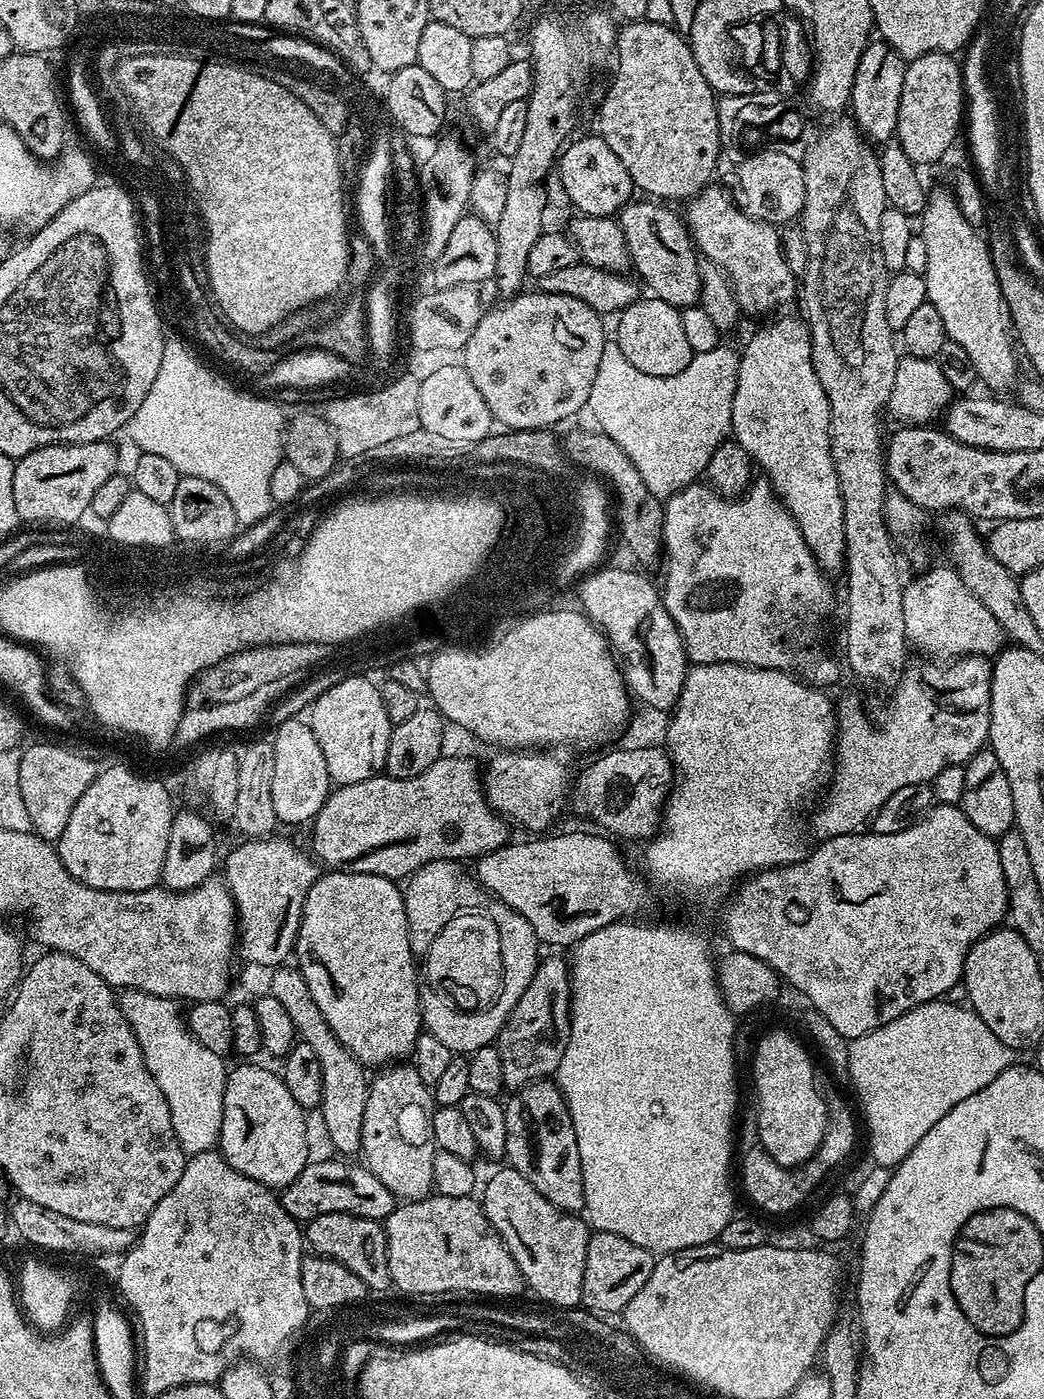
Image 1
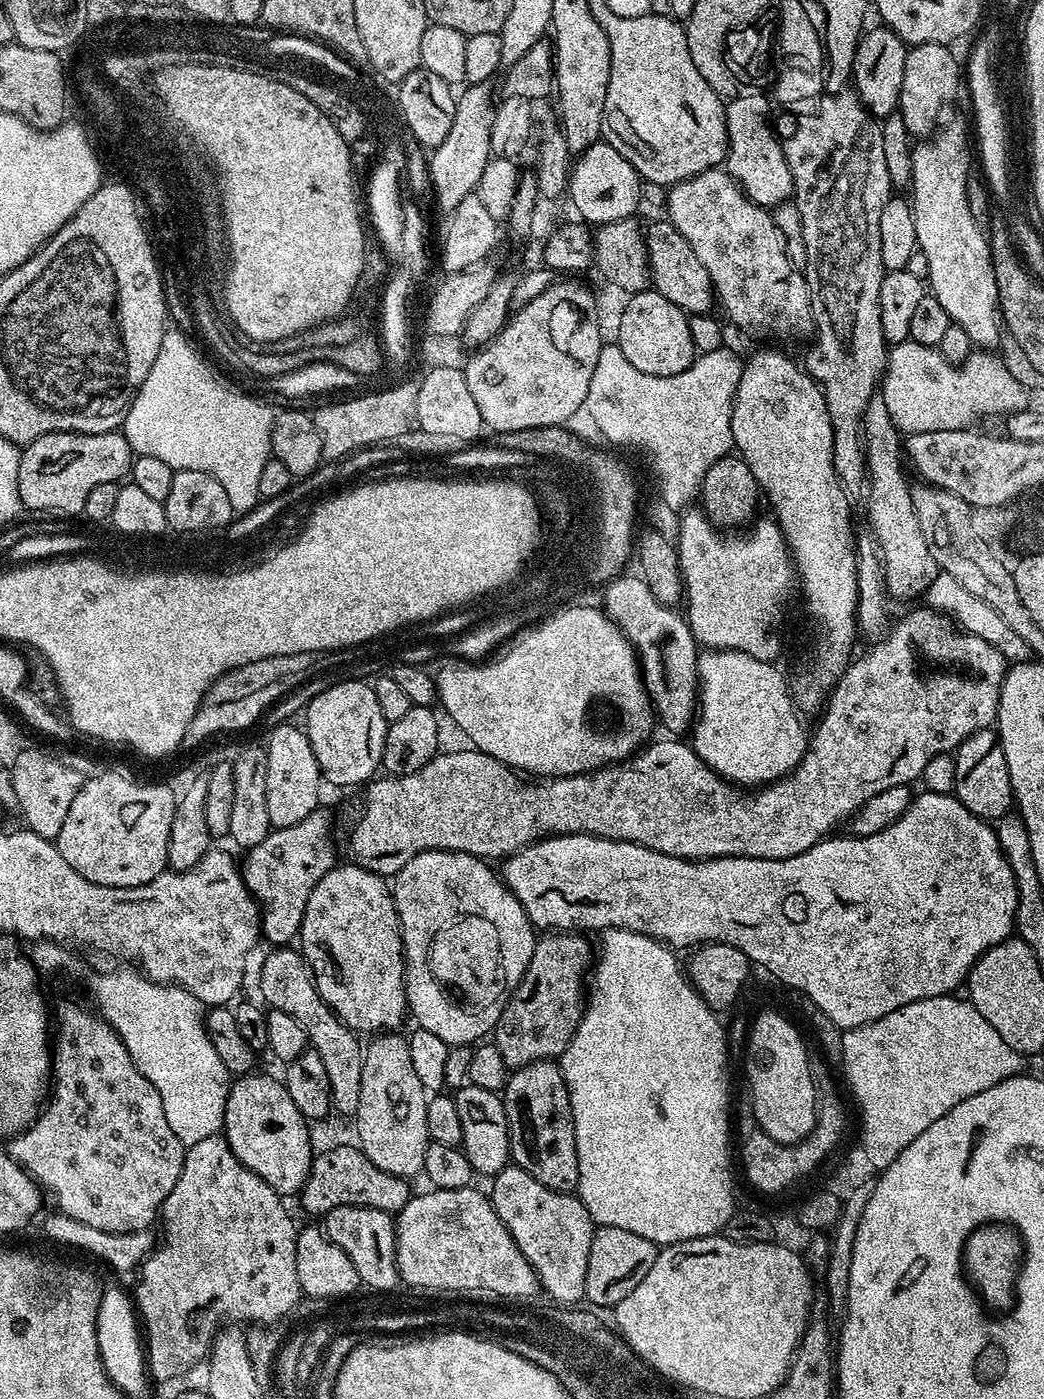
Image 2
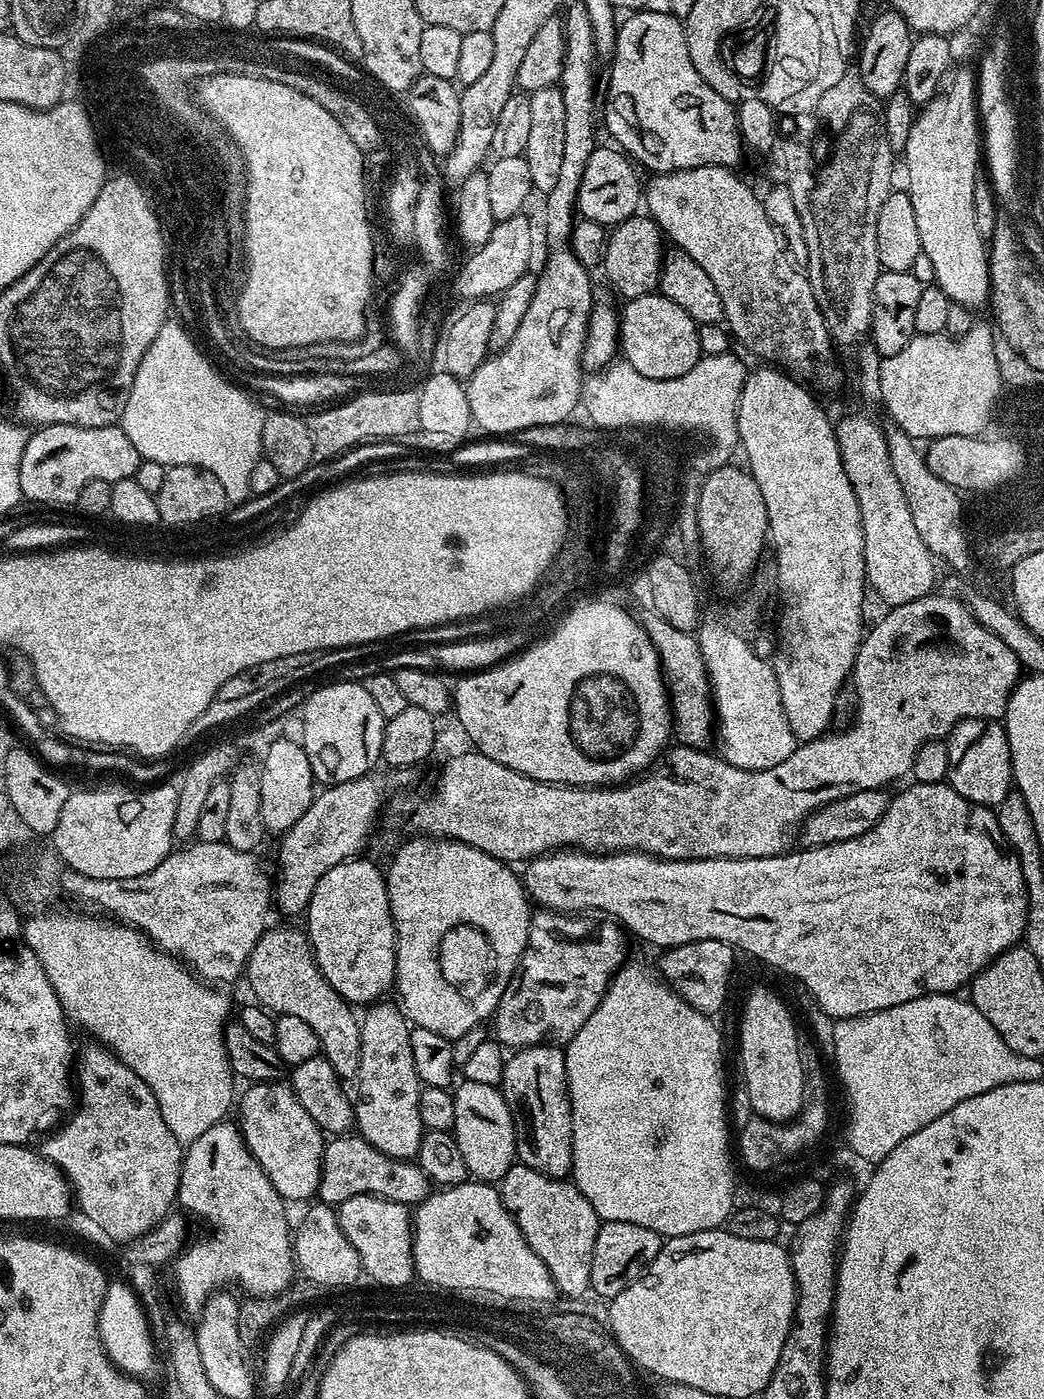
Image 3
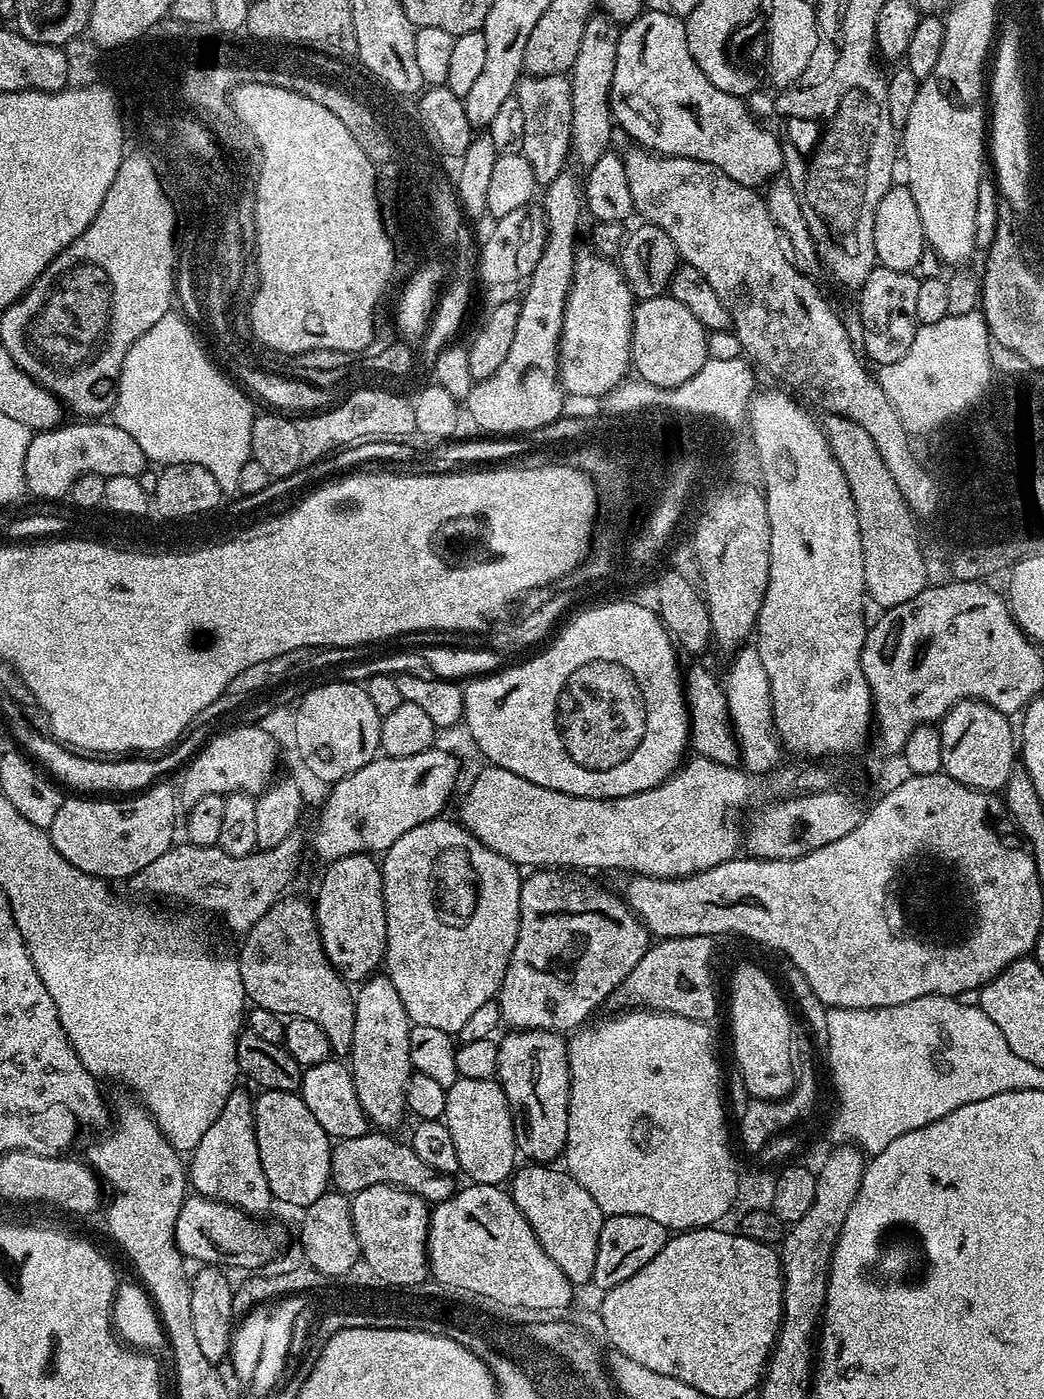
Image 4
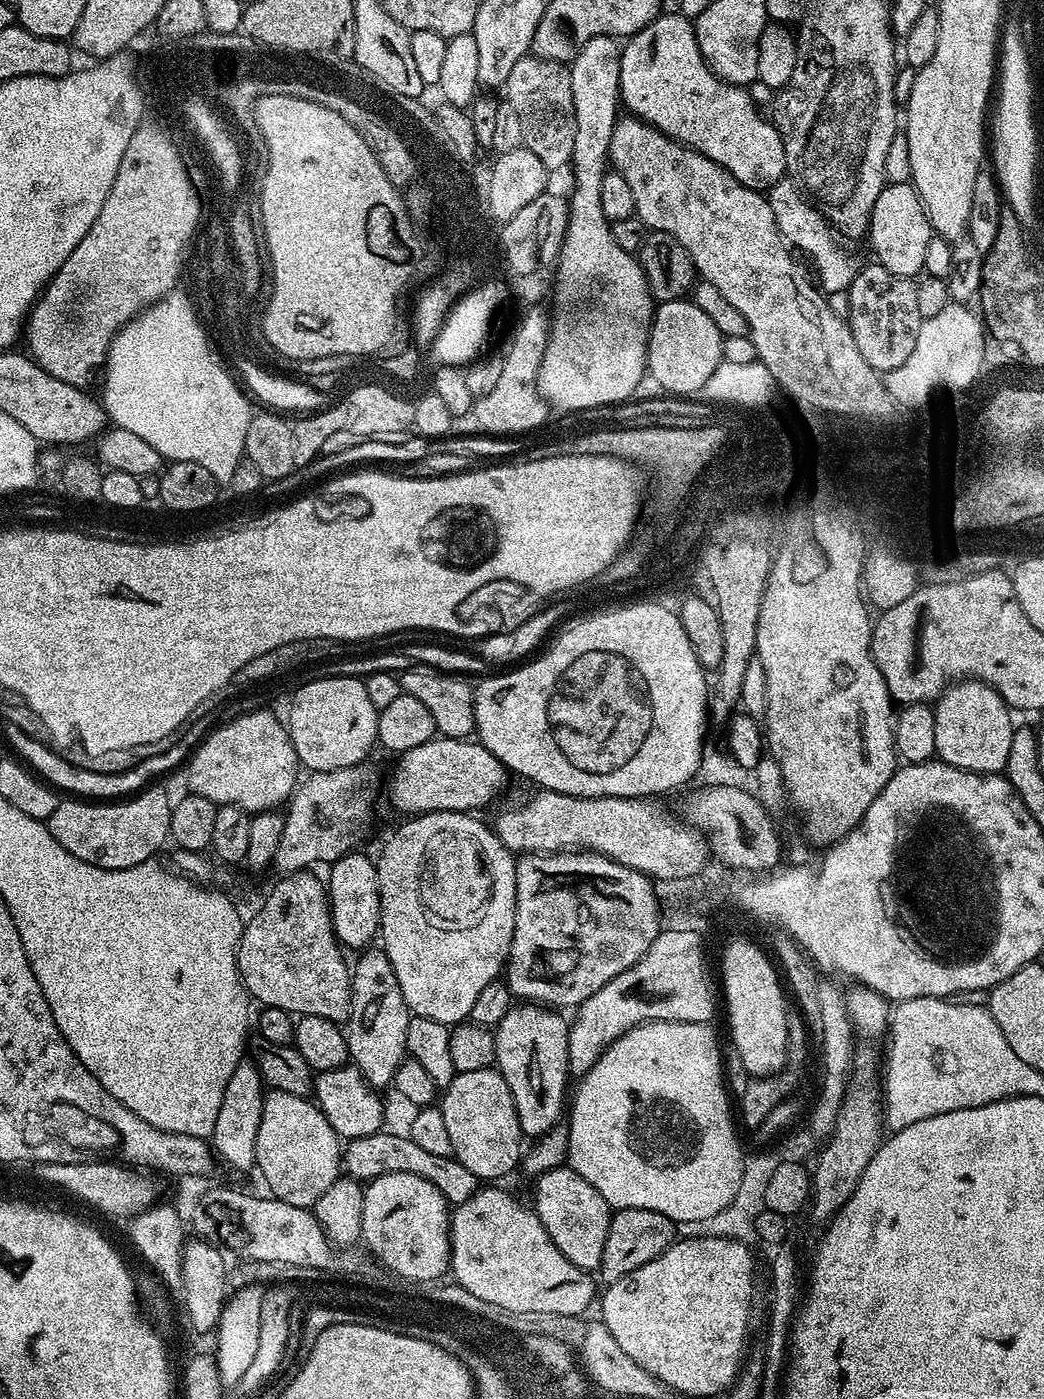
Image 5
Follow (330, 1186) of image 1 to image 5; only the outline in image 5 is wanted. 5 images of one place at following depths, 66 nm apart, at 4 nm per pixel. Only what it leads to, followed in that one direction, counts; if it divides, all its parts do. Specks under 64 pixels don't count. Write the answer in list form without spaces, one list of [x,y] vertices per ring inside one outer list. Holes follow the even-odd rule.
[[[381,1130],[370,1134],[366,1138],[349,1140],[342,1148],[342,1168],[353,1180],[367,1182],[378,1178],[382,1174],[418,1174],[418,1178],[426,1178],[444,1195],[449,1205],[455,1206],[466,1202],[475,1194],[478,1181],[462,1162],[458,1162],[452,1156],[439,1156],[422,1150],[418,1142],[414,1142],[411,1136],[396,1132]]]

